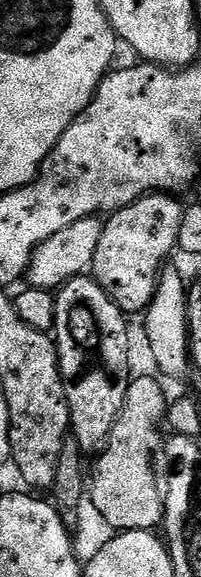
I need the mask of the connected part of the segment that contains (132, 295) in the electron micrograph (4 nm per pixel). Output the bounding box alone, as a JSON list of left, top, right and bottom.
[91,193,183,315]

